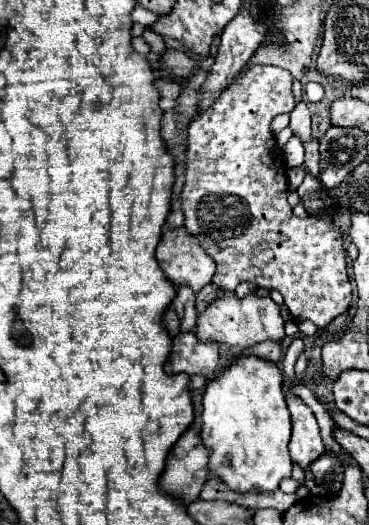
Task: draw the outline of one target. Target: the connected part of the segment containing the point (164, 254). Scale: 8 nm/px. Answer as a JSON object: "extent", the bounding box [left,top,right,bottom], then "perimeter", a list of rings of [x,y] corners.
{"extent":[156,226,216,292],"perimeter":[[[184,226],[168,230],[162,236],[156,258],[164,274],[178,288],[186,284],[198,292],[216,274],[216,262],[202,250],[198,240],[190,236]]]}

